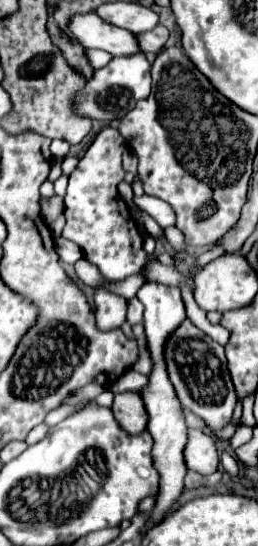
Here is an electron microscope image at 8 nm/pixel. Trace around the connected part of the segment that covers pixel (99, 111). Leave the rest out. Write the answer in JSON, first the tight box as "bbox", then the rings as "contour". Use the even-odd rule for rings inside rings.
{"bbox":[75,53,151,123],"contour":[[[135,53],[131,57],[113,57],[107,67],[93,73],[91,81],[85,85],[83,93],[75,97],[75,111],[79,115],[111,123],[113,119],[123,119],[139,99],[147,97],[151,91],[151,63],[145,53]]]}

